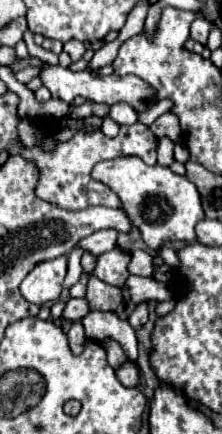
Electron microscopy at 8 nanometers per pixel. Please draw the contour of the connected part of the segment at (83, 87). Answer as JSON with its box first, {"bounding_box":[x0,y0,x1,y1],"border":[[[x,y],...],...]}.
{"bounding_box":[38,62,154,112],"border":[[[42,62],[38,78],[42,80],[42,86],[46,86],[46,88],[52,92],[52,98],[64,100],[64,102],[68,102],[68,104],[72,104],[72,100],[74,100],[76,96],[84,96],[86,100],[92,100],[92,102],[104,102],[104,104],[128,102],[128,104],[134,106],[138,112],[142,112],[142,110],[146,110],[148,106],[154,104],[154,90],[148,88],[140,78],[130,76],[130,74],[128,74],[128,76],[116,76],[116,74],[102,76],[102,74],[96,74],[96,72],[90,72],[90,70],[72,72],[70,68],[52,66],[52,64]]]}

